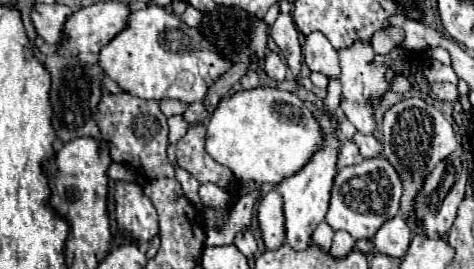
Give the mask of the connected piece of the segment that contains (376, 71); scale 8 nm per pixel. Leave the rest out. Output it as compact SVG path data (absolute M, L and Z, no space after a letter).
M354 43L348 49L338 51L340 57L340 67L342 67L342 101L340 101L340 109L344 111L344 115L350 119L350 123L364 135L372 135L376 129L376 121L374 121L374 105L370 103L372 99L382 99L388 89L392 79L398 75L392 67L396 59L402 59L407 56L404 48L396 48L388 55L378 55L374 53L374 49L370 45L364 43Z

